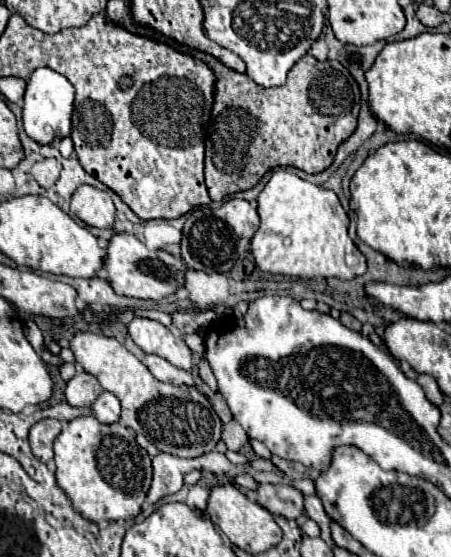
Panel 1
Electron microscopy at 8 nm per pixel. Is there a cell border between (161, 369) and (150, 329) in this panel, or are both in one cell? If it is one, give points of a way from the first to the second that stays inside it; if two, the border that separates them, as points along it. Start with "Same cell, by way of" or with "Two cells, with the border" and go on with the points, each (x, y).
Two cells, with the border (145, 354), (161, 356), (168, 360), (170, 364), (191, 373)

